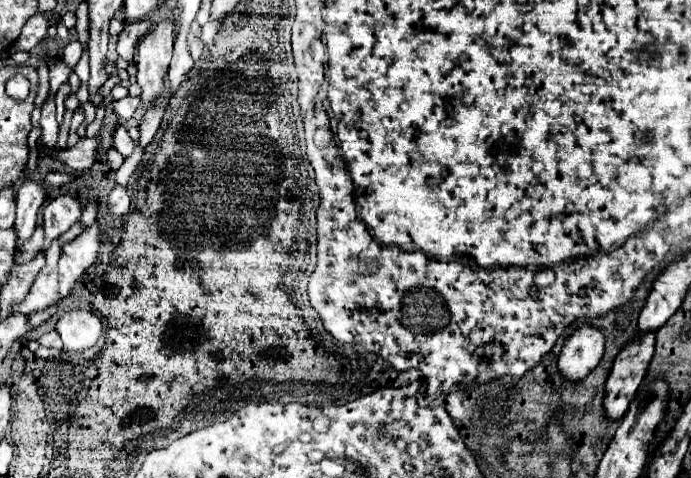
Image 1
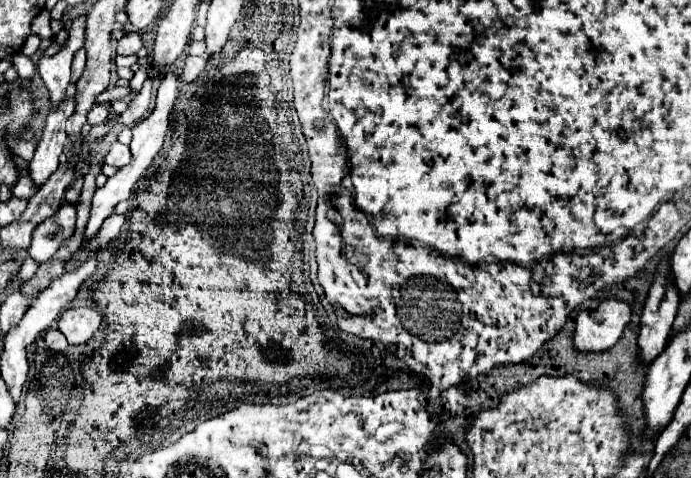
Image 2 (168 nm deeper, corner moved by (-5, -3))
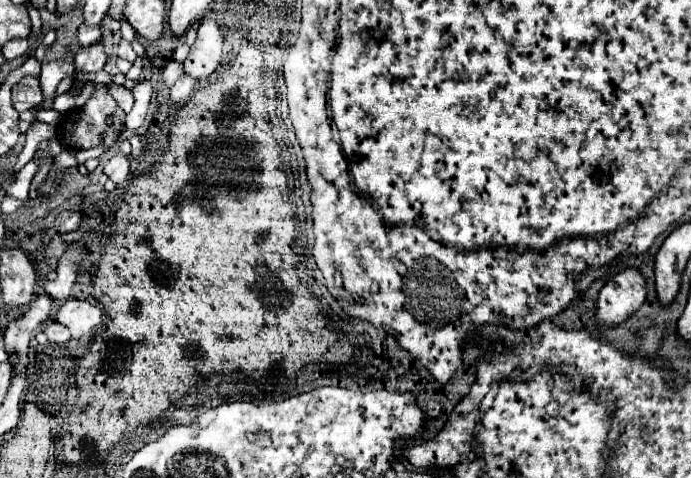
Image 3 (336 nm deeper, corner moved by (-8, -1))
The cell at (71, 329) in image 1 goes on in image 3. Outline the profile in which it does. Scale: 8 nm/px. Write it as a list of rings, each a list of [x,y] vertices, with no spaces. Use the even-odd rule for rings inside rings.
[[[69,299],[61,305],[55,319],[65,325],[75,339],[91,333],[97,325],[103,321],[103,311],[97,305],[91,305],[87,301]]]

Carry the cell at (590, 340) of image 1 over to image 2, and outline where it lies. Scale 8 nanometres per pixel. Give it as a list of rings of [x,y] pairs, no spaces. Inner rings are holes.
[[[606,297],[594,311],[580,311],[576,317],[574,345],[578,351],[604,351],[616,343],[628,325],[632,309],[626,301]]]

